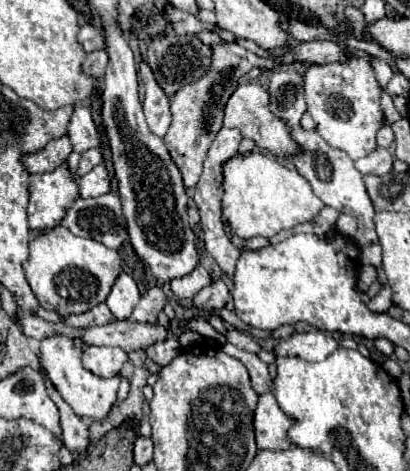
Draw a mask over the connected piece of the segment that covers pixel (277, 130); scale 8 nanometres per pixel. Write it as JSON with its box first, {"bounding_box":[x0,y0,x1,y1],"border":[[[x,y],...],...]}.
{"bounding_box":[225,82,299,156],"border":[[[249,82],[249,84],[239,84],[237,90],[231,94],[229,102],[225,104],[225,126],[229,128],[239,128],[243,138],[251,138],[261,150],[269,150],[275,156],[291,156],[299,148],[289,136],[289,128],[285,122],[275,118],[269,110],[269,94],[261,84]]]}

